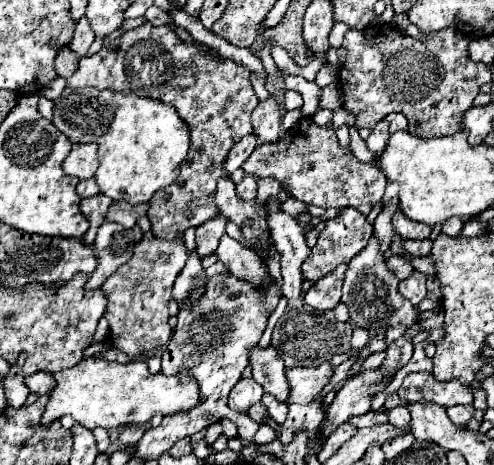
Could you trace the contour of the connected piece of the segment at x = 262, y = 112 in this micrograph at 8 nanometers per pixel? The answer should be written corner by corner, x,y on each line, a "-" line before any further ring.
270,96
266,102
260,102
256,106
256,110
252,112
252,126
254,126
254,134
260,140
268,140
268,142
276,142
278,140
278,132
280,132
280,106
276,102
274,96

